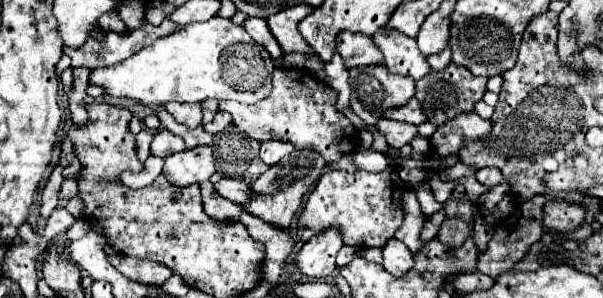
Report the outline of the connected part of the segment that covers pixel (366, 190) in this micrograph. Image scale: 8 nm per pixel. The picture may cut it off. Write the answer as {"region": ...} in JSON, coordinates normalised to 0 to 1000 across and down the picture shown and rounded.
{"region":[[[642,557],[635,577],[589,570],[589,584],[579,584],[575,570],[549,570],[529,597],[522,638],[509,664],[506,705],[493,745],[496,799],[509,812],[526,779],[546,758],[562,758],[572,819],[592,832],[612,826],[632,832],[645,799],[652,799],[652,785],[665,765],[672,738],[668,711],[672,644],[675,624],[652,557]]]}

